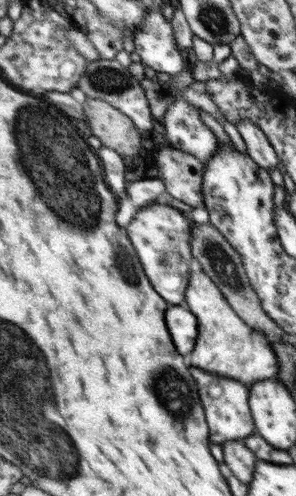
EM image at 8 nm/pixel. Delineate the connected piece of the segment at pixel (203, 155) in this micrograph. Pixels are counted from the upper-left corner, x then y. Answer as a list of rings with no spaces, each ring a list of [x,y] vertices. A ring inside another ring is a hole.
[[[168,95],[173,102],[163,115],[162,125],[166,137],[174,149],[195,157],[201,164],[216,154],[219,141],[208,124],[201,119],[200,111],[182,100]]]

